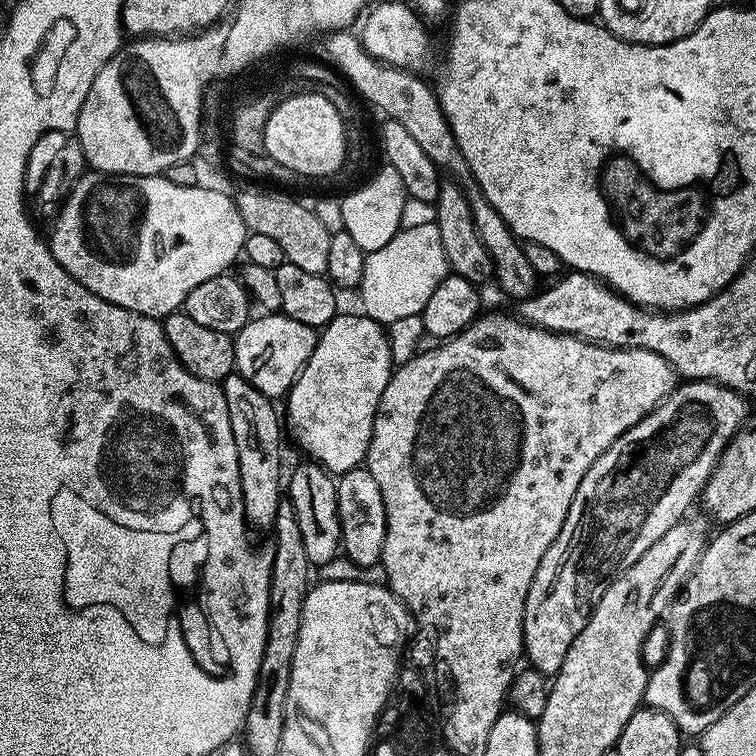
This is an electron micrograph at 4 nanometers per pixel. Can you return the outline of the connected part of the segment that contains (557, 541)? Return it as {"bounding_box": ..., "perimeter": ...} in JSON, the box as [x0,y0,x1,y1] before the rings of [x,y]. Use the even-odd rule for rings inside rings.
{"bounding_box":[524,380,750,677],"perimeter":[[[688,380],[681,383],[653,412],[643,416],[634,426],[630,426],[630,430],[626,430],[626,434],[622,434],[622,438],[618,438],[618,442],[614,442],[610,446],[610,450],[606,450],[606,454],[602,454],[602,458],[598,458],[598,462],[594,462],[594,466],[590,466],[590,470],[586,470],[586,478],[582,478],[582,486],[578,486],[578,494],[574,494],[574,502],[570,502],[566,522],[562,522],[562,530],[558,534],[558,538],[554,538],[550,550],[546,550],[546,554],[538,566],[538,574],[534,574],[534,582],[526,594],[524,656],[531,667],[538,669],[546,677],[555,677],[557,670],[562,666],[562,662],[566,662],[566,650],[570,650],[574,638],[578,638],[578,634],[582,634],[586,622],[592,617],[592,611],[596,609],[602,594],[606,594],[606,590],[612,584],[612,581],[624,569],[634,566],[634,562],[638,562],[638,558],[642,558],[642,554],[646,554],[646,550],[650,550],[650,546],[654,546],[654,542],[658,542],[658,538],[662,538],[662,534],[666,534],[666,530],[670,530],[670,526],[674,526],[679,520],[685,519],[689,515],[690,509],[688,507],[695,500],[697,503],[710,474],[720,461],[720,455],[724,453],[725,446],[732,441],[733,434],[739,430],[741,424],[749,415],[750,409],[744,405],[744,399],[745,397],[736,389],[726,388],[722,384],[714,384],[711,380]]]}

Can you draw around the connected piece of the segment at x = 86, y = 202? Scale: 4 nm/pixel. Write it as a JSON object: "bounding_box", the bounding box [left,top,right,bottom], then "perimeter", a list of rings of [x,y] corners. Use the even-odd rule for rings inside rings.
{"bounding_box":[50,170,246,318],"perimeter":[[[95,170],[85,171],[84,175],[77,180],[76,185],[68,193],[68,199],[59,205],[51,224],[52,240],[50,239],[50,247],[54,258],[75,280],[82,282],[82,286],[86,286],[86,290],[98,294],[98,298],[102,298],[114,306],[122,306],[126,310],[134,310],[138,314],[157,318],[166,317],[174,311],[183,309],[184,300],[190,294],[190,290],[194,290],[194,286],[202,286],[202,282],[206,282],[210,278],[225,275],[231,269],[228,267],[232,263],[235,265],[238,257],[243,253],[246,235],[242,214],[236,208],[236,201],[231,195],[202,190],[198,187],[178,186],[174,182],[170,182],[167,175],[164,174],[159,176],[109,176],[107,172]]]}

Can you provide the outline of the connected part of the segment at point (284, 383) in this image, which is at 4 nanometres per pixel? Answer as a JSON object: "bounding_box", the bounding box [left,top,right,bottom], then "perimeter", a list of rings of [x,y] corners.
{"bounding_box":[235,314,317,398],"perimeter":[[[283,314],[253,315],[244,329],[235,333],[236,366],[235,371],[250,386],[254,386],[269,398],[287,397],[298,374],[306,366],[310,354],[314,354],[317,329]]]}

